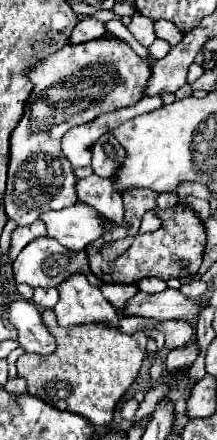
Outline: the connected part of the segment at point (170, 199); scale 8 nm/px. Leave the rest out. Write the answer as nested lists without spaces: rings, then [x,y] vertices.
[[[175,192],[162,193],[158,196],[156,203],[159,210],[167,210],[178,203],[178,195]]]

